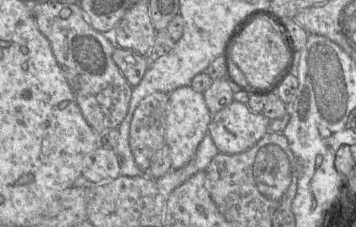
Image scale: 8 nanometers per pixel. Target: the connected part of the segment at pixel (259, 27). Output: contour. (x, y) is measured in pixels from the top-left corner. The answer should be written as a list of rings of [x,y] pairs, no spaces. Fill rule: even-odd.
[[[258,18],[252,22],[233,43],[228,53],[230,66],[240,68],[248,83],[253,87],[251,91],[260,91],[268,86],[288,61],[288,51],[277,28],[266,18]]]

